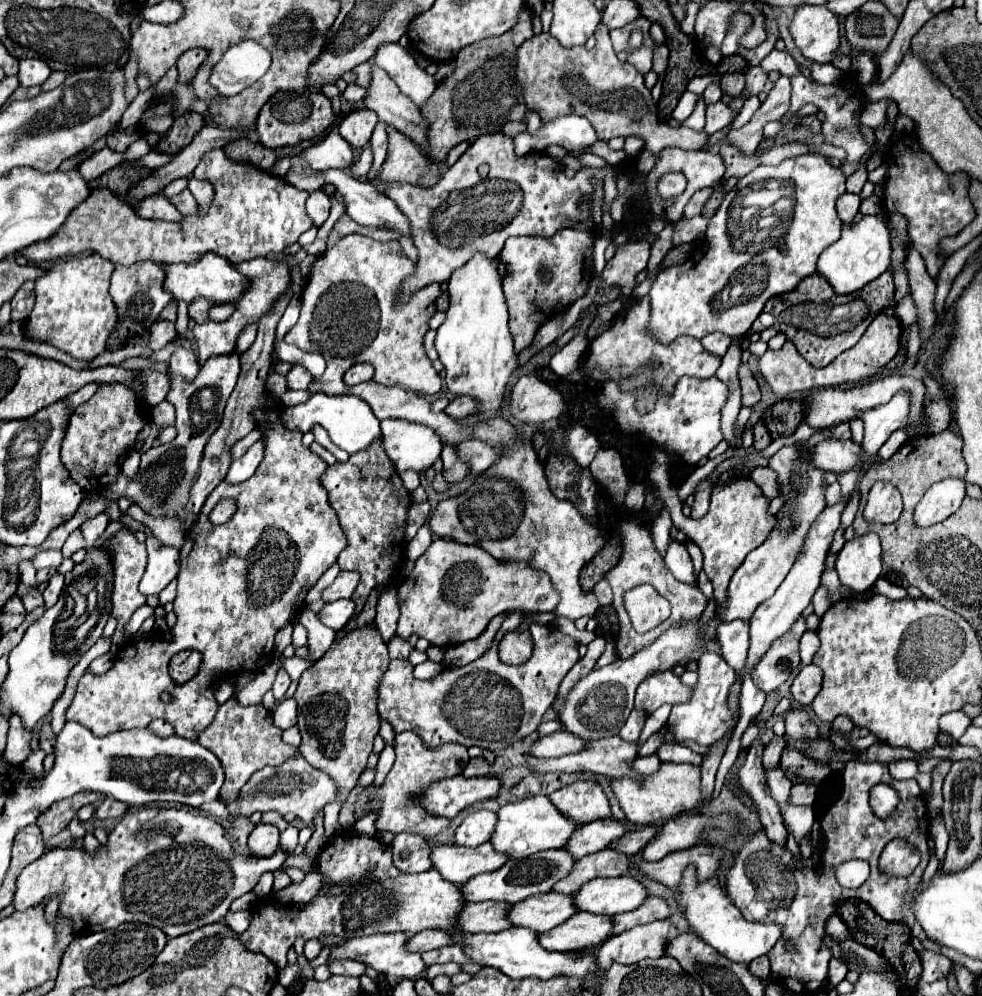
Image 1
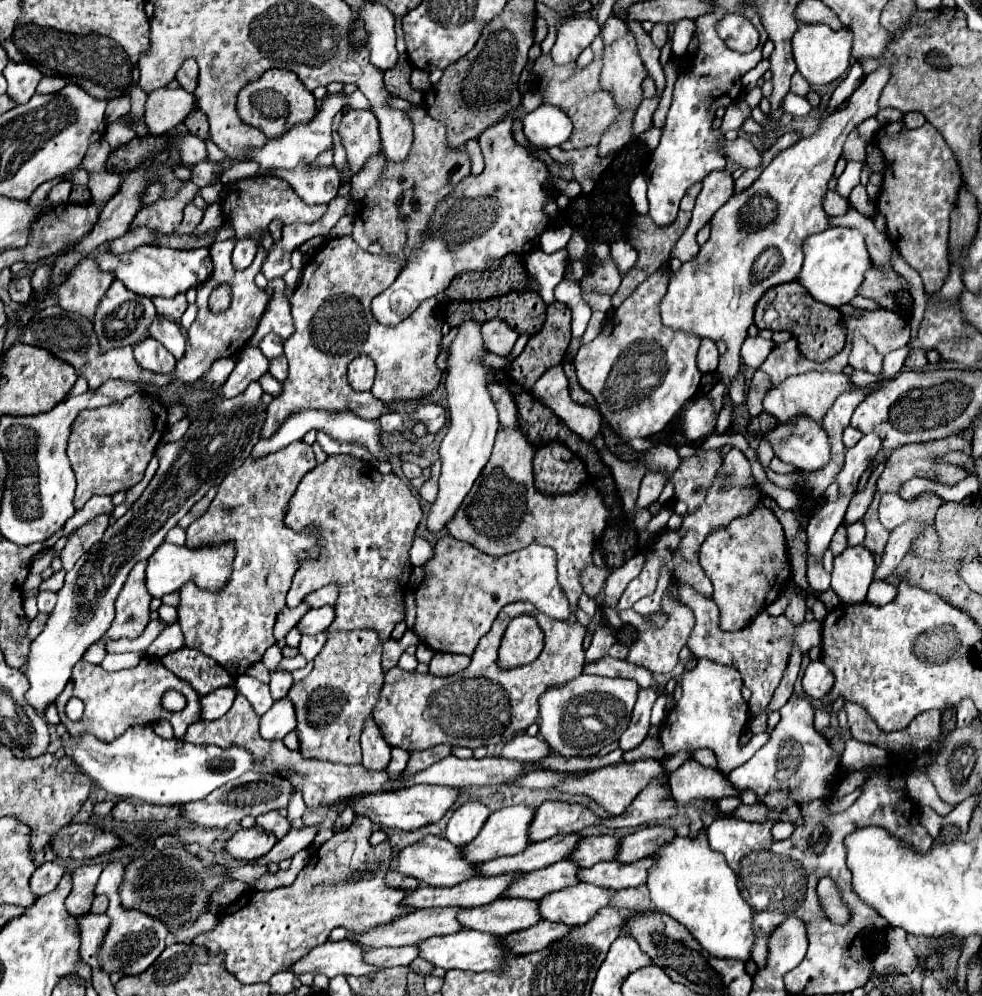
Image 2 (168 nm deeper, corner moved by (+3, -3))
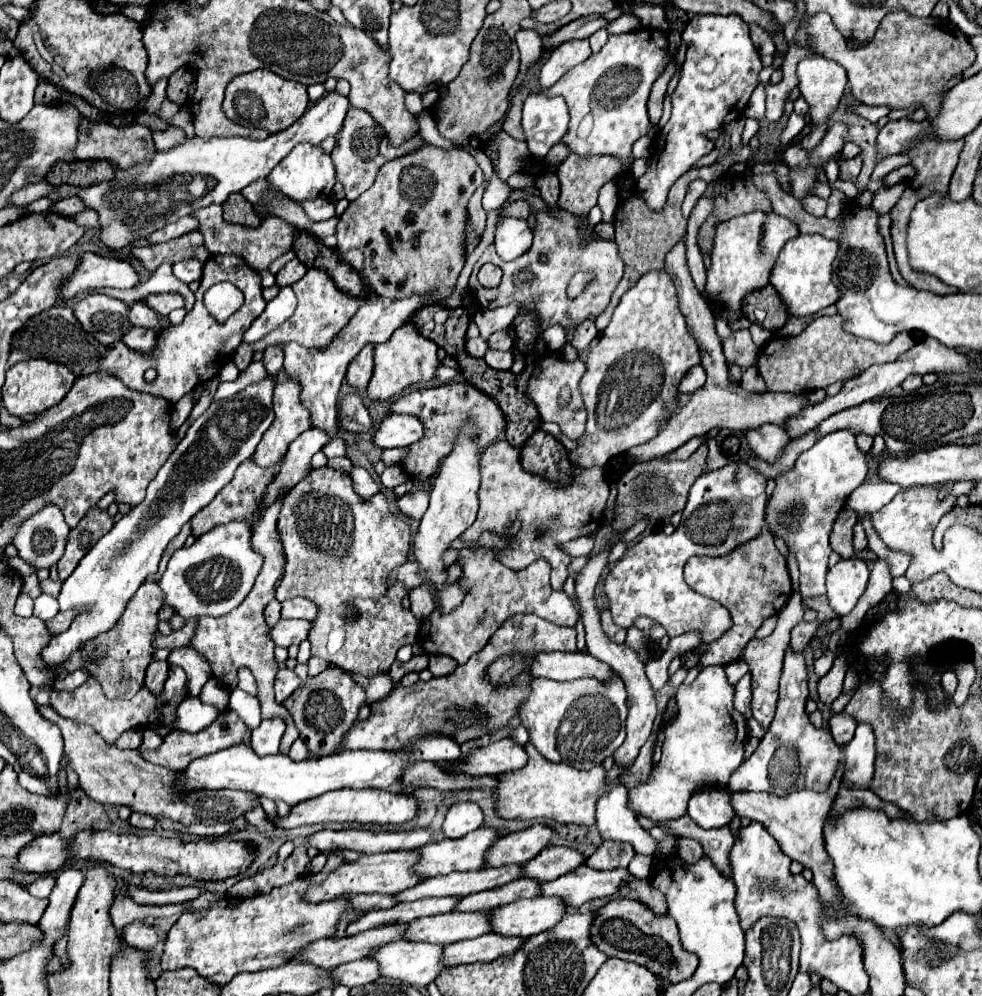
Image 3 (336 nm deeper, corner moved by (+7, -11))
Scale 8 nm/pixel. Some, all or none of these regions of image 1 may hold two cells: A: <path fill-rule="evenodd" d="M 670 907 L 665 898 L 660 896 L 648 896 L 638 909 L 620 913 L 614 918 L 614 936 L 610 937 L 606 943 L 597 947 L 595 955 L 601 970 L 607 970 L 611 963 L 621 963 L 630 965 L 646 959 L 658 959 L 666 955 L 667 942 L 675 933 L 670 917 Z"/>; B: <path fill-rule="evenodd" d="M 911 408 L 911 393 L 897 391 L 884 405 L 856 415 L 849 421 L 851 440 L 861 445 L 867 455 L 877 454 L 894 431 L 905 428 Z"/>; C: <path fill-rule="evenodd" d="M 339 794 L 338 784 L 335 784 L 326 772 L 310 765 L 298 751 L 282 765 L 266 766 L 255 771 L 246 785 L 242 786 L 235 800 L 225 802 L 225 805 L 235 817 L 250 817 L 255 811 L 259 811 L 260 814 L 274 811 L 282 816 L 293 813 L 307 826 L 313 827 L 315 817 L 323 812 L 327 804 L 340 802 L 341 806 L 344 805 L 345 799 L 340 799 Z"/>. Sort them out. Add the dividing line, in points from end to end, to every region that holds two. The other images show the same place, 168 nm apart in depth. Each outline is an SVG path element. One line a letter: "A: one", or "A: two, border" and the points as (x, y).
A: two, border (667, 919), (657, 919), (646, 924), (636, 925), (614, 935)
B: two, border (857, 418), (859, 417), (863, 422), (861, 444)
C: one

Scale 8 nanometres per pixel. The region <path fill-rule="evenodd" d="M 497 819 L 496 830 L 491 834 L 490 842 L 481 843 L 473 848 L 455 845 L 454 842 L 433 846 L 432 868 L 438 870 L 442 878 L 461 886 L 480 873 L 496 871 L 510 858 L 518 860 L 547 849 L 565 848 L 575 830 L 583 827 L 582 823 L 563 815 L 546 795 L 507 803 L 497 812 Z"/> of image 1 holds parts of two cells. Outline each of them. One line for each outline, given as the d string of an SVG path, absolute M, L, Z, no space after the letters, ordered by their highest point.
M536 795L507 803L497 812L497 819L496 830L491 834L491 845L496 851L505 853L514 860L547 849L565 848L575 830L583 827L582 823L563 815L546 795Z
M454 842L431 848L432 868L438 870L442 878L459 886L480 873L496 871L508 860L510 857L496 851L491 842L473 848Z

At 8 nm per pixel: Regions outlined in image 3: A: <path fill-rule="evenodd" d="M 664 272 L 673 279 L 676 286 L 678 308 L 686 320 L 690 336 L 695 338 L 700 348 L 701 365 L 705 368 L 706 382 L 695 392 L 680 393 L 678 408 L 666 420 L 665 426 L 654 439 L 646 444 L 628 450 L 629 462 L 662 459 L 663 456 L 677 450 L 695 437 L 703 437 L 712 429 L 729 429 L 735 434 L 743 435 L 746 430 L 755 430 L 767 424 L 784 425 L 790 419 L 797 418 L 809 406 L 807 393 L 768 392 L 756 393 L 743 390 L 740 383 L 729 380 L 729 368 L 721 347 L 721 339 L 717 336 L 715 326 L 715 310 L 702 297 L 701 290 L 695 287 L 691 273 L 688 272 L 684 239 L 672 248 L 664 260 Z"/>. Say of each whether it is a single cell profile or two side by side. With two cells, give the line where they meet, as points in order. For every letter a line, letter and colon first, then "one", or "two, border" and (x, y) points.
A: one

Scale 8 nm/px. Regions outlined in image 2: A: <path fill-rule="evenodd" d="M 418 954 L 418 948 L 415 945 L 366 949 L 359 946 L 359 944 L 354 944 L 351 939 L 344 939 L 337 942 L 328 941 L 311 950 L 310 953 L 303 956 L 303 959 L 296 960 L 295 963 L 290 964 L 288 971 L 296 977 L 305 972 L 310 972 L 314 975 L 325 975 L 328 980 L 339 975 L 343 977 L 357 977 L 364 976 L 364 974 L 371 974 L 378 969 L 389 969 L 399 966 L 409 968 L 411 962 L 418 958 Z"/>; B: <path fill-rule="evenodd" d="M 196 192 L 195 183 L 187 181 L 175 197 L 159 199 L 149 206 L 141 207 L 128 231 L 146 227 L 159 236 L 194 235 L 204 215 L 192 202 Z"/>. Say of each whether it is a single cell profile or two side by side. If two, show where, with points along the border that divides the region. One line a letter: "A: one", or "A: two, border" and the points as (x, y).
A: two, border (366, 949), (362, 953), (362, 958), (376, 969)
B: two, border (191, 202), (183, 209), (183, 217), (180, 224), (172, 233)

